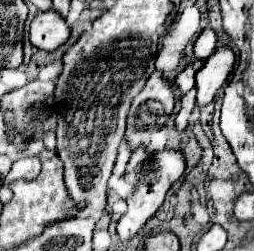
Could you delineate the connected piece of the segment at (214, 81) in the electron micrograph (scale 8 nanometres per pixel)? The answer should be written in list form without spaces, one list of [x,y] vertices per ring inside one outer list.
[[[218,45],[216,51],[206,59],[204,67],[196,71],[196,91],[198,105],[206,105],[214,99],[214,93],[222,89],[234,67],[234,51],[228,45]]]

